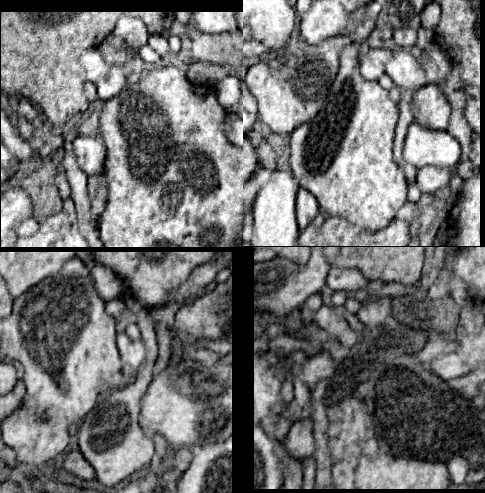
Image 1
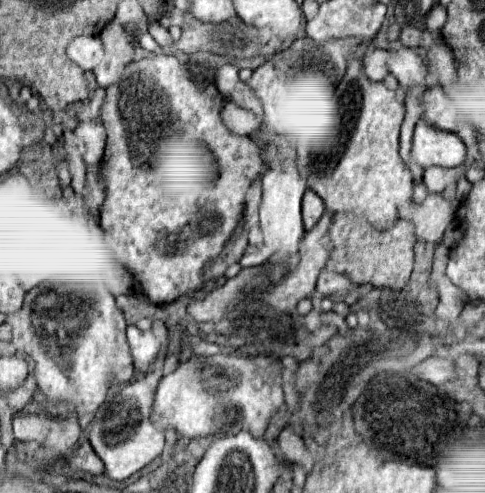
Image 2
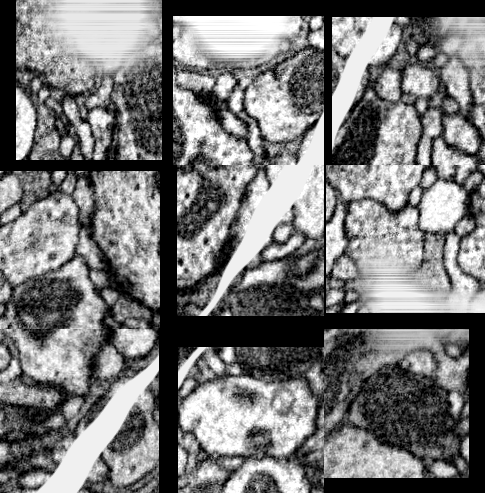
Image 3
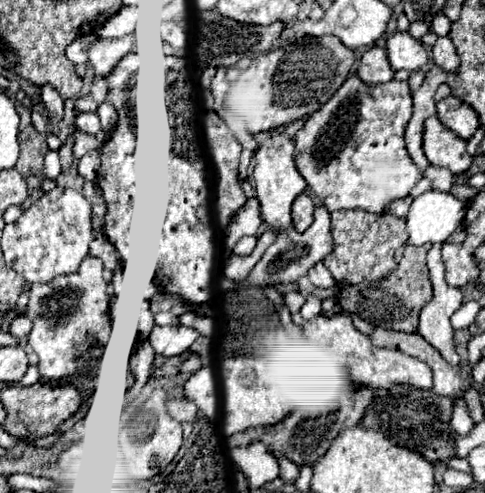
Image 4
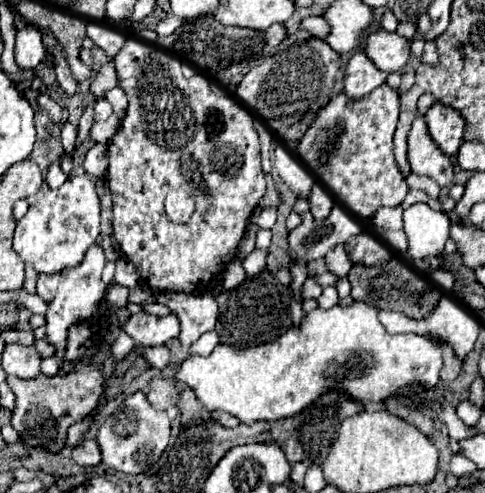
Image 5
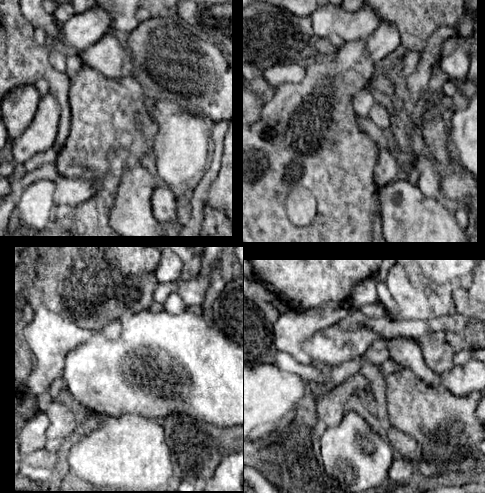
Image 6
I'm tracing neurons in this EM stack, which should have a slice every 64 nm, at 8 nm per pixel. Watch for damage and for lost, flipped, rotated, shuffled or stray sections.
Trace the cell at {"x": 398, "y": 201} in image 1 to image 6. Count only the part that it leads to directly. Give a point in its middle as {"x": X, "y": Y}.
{"x": 105, "y": 113}

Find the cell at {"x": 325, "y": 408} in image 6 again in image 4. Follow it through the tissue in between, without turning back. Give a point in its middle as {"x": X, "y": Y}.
{"x": 182, "y": 410}

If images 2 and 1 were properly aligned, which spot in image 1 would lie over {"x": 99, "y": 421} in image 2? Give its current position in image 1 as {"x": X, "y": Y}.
{"x": 88, "y": 426}

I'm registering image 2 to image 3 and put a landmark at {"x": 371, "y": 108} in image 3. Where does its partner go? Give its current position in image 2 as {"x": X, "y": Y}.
{"x": 354, "y": 86}

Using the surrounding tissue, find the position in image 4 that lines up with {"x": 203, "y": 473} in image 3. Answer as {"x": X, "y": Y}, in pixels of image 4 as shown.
{"x": 200, "y": 450}

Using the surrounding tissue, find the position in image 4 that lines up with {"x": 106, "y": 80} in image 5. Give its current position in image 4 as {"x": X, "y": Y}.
{"x": 97, "y": 91}

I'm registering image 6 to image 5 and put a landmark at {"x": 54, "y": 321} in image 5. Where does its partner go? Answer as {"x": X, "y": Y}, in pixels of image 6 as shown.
{"x": 436, "y": 340}

